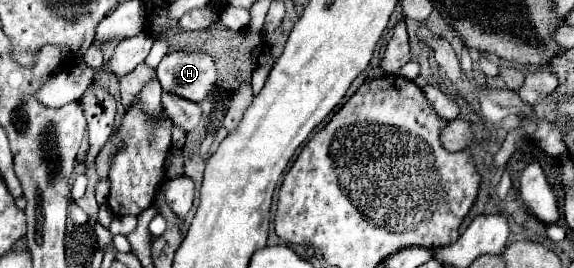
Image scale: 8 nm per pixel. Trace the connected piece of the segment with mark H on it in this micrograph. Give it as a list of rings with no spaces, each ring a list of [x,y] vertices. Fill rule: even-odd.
[[[172,51],[158,65],[158,81],[162,89],[198,103],[216,87],[216,67],[206,53]]]

